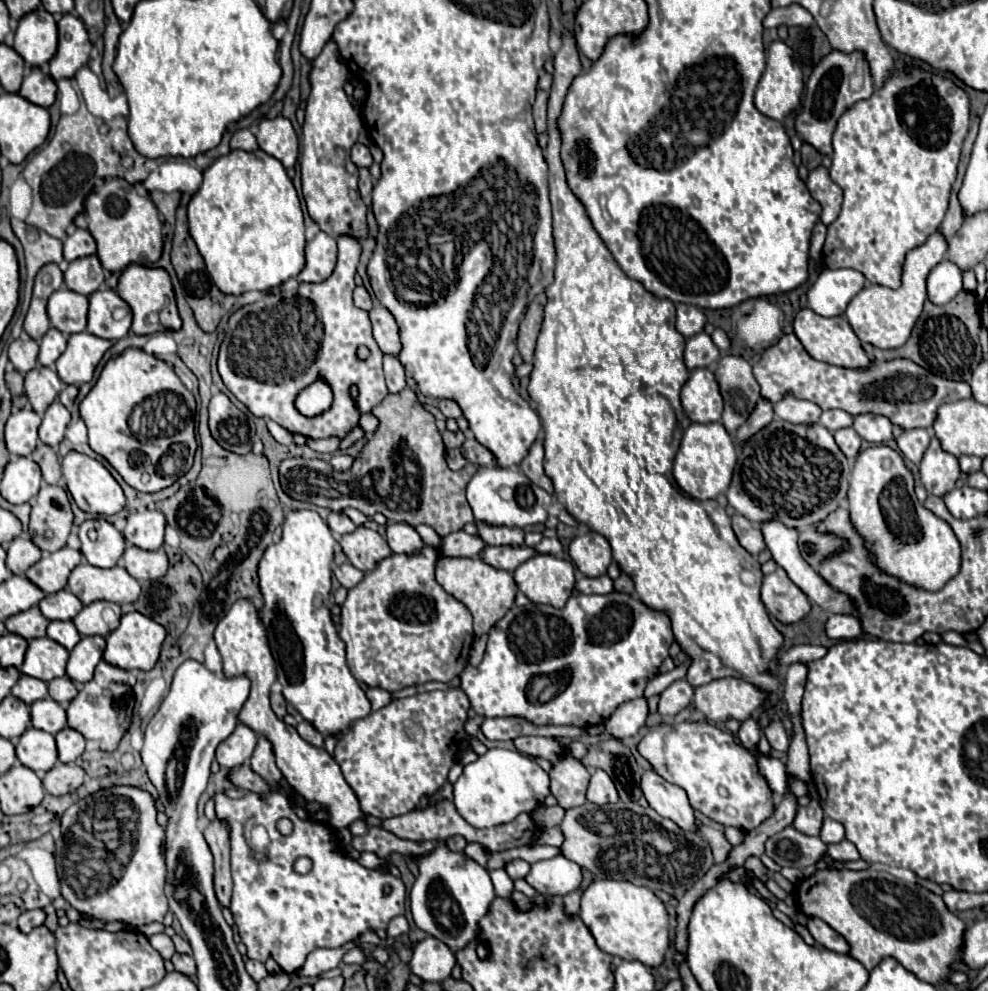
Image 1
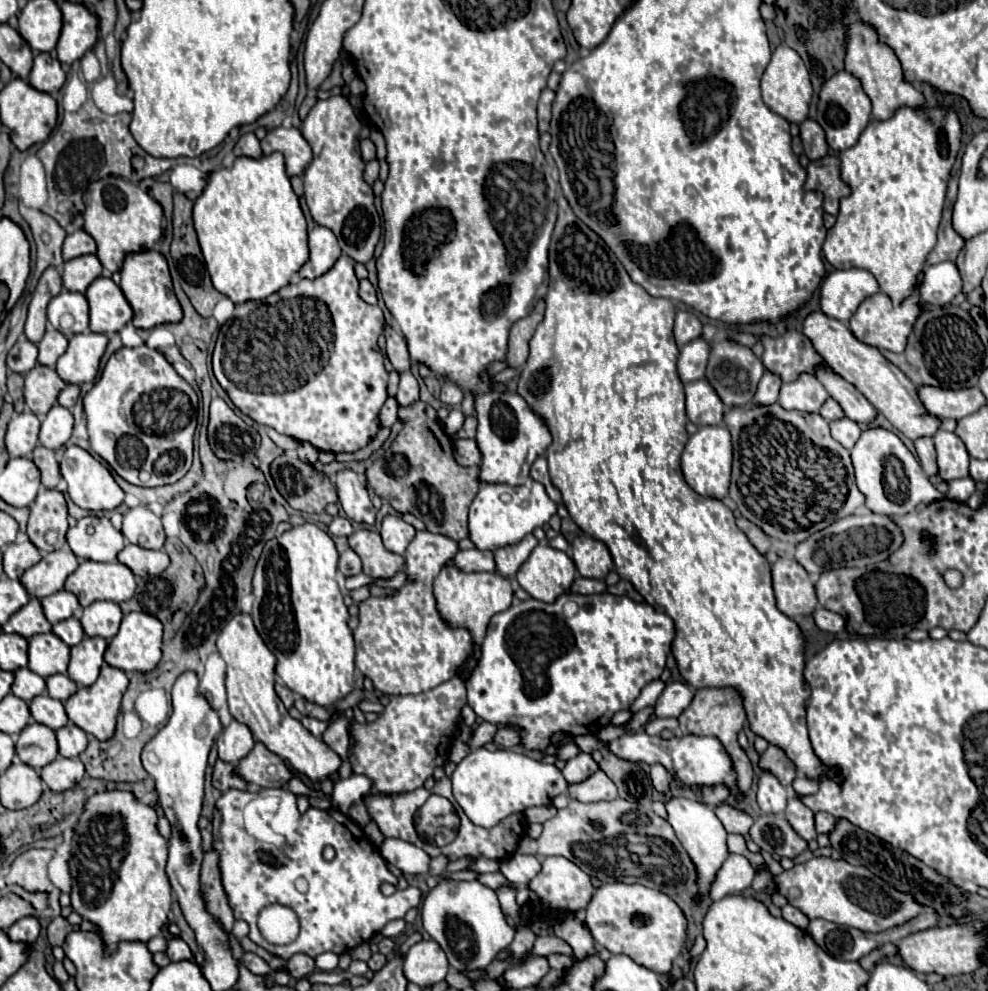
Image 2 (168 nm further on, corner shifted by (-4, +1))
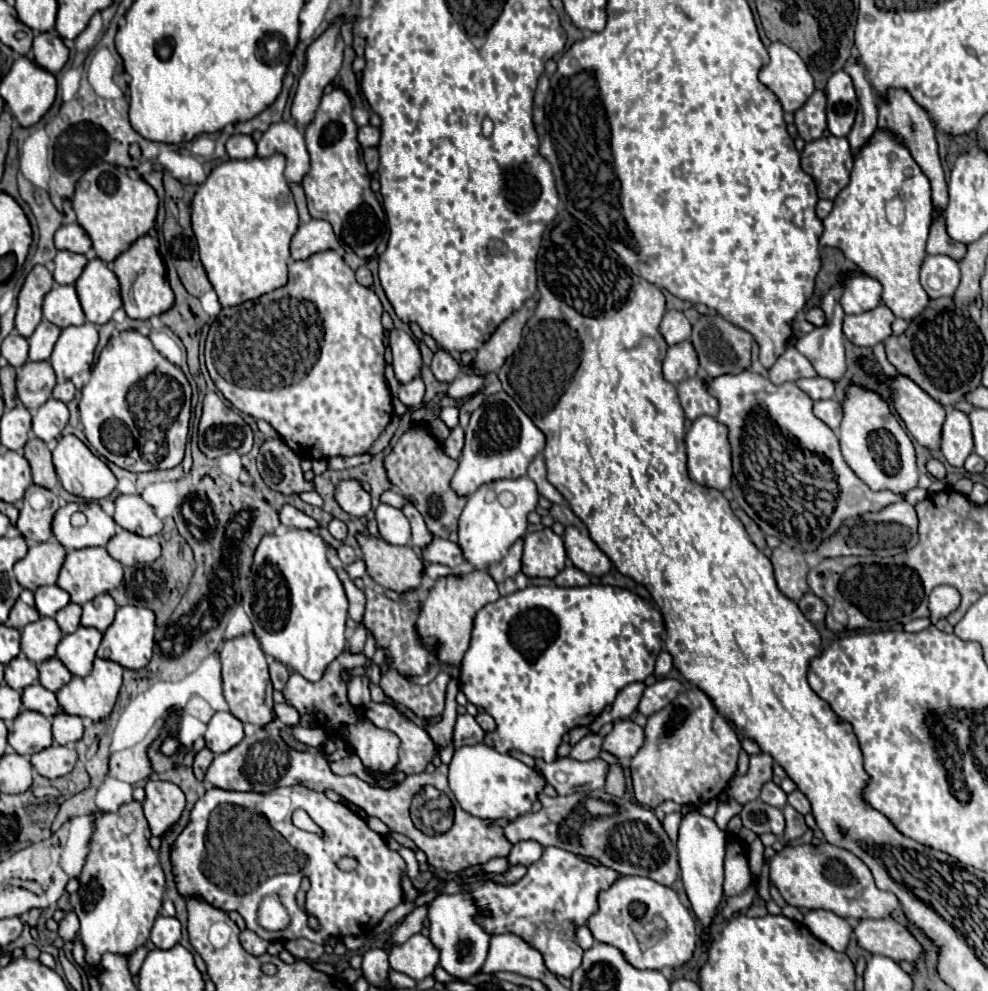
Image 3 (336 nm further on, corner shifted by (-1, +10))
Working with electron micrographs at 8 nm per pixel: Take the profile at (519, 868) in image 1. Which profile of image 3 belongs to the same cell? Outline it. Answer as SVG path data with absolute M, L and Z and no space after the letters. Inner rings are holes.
M526 840L526 842L518 842L512 846L512 852L508 854L508 860L510 860L510 866L530 866L534 864L536 860L540 860L542 856L542 846L534 840Z

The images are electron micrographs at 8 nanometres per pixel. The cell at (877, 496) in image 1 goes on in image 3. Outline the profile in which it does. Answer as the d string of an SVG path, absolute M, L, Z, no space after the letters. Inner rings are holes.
M848 384L842 400L842 424L838 430L842 456L854 474L864 480L872 490L892 490L904 494L918 486L918 468L914 446L906 430L900 426L900 418L888 408L888 402L874 390L866 390L858 384Z

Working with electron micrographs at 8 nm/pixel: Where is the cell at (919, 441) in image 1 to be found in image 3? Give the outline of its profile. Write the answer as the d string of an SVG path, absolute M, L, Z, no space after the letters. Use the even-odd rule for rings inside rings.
M930 458L928 464L926 464L926 468L928 468L928 472L930 472L934 478L938 478L938 480L944 480L944 478L946 478L946 468L944 468L944 464L942 464L940 460Z

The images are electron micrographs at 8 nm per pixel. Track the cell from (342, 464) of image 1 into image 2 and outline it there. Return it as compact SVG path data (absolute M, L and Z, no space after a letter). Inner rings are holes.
M341 469L335 475L335 485L337 485L337 495L339 495L339 505L347 513L351 521L375 523L375 509L371 505L369 493L365 491L365 483L361 477L351 471L351 469Z

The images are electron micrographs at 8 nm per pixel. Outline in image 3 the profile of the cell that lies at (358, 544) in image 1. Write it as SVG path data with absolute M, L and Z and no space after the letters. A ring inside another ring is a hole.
M386 540L376 542L378 548L362 548L368 576L382 588L398 594L418 590L422 586L424 564L412 548L398 548Z

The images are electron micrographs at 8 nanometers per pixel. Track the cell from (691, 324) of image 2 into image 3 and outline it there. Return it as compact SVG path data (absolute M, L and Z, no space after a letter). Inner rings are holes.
M670 310L670 312L664 314L658 330L660 330L662 338L666 340L666 344L674 346L674 344L690 338L692 326L690 326L688 318L680 310Z

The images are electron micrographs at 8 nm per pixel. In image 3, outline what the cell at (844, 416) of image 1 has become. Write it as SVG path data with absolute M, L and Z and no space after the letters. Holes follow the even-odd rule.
M814 376L810 380L796 380L798 388L802 388L812 400L826 400L834 396L834 382L822 376Z

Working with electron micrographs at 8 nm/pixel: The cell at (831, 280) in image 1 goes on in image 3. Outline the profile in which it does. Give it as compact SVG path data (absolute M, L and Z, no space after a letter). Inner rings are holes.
M850 268L850 270L852 270L850 276L844 276L844 272L842 272L842 280L844 280L846 288L840 298L840 304L842 304L844 312L862 314L862 312L874 310L880 304L882 286L872 276L866 276L866 274L858 272L856 268Z

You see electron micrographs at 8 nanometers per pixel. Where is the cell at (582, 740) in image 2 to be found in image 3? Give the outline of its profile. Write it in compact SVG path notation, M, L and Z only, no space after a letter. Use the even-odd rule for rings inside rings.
M616 720L612 732L604 738L602 748L614 754L618 760L628 762L644 742L644 730L632 720Z

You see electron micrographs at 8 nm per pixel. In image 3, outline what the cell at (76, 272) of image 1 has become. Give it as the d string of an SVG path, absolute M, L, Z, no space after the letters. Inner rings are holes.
M60 250L54 258L54 280L58 284L74 284L78 280L78 276L82 274L84 266L86 266L86 256L82 254L74 254L68 250Z

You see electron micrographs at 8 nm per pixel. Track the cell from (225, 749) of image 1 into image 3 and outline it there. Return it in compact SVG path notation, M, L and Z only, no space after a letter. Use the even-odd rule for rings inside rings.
M216 712L208 722L208 730L204 734L206 748L214 754L228 752L244 738L242 722L230 712Z

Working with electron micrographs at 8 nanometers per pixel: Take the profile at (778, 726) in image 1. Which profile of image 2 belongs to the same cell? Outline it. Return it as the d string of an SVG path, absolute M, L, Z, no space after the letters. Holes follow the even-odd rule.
M769 745L765 749L765 753L761 755L761 763L759 765L761 765L761 769L771 771L773 775L777 775L785 787L791 787L791 783L795 781L797 769L795 769L793 761L785 755L785 751L779 749L777 745Z

